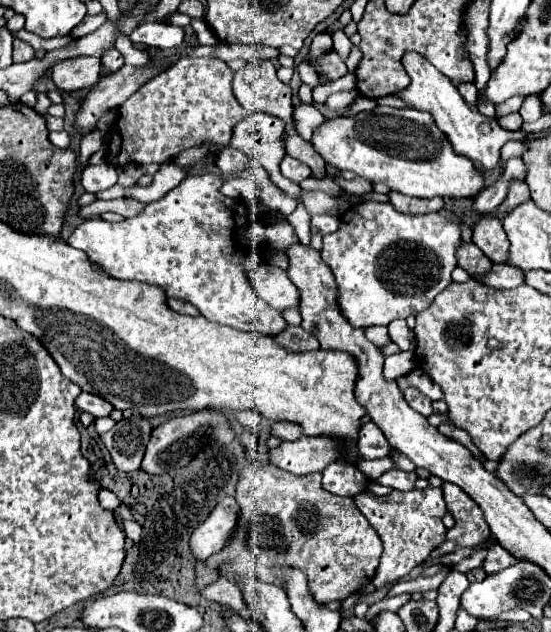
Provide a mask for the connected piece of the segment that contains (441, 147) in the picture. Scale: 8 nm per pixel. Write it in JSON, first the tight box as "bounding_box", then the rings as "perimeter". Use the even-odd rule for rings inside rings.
{"bounding_box":[311,105,483,197],"perimeter":[[[377,105],[373,111],[363,111],[353,117],[337,115],[331,119],[325,119],[311,137],[313,149],[323,157],[323,161],[331,167],[337,167],[341,171],[353,171],[355,175],[371,181],[371,183],[383,183],[391,191],[411,195],[411,197],[475,197],[483,187],[483,173],[467,159],[461,157],[449,147],[447,137],[437,129],[433,119],[427,113],[415,111],[415,109],[395,109],[395,107],[381,107]]]}

